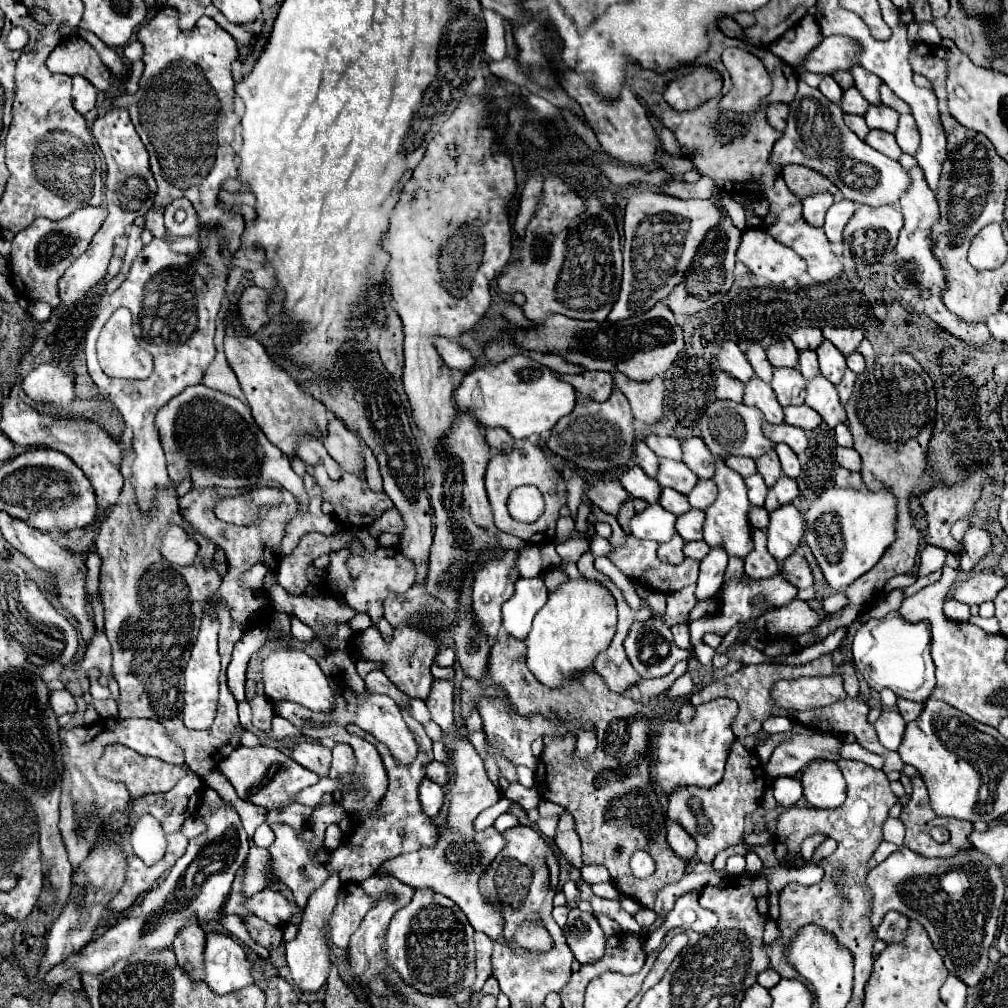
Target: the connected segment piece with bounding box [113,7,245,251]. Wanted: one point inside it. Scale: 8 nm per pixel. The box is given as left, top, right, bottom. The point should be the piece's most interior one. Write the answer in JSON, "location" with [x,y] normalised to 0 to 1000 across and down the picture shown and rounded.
{"location":[187,128]}

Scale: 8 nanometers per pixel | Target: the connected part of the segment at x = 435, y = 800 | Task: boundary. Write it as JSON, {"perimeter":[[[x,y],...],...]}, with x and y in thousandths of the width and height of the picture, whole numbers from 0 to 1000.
{"perimeter":[[[426,771],[420,773],[418,781],[416,781],[416,795],[420,799],[420,805],[426,809],[426,811],[432,811],[439,799],[439,793],[441,793],[441,785],[438,779],[430,777]]]}

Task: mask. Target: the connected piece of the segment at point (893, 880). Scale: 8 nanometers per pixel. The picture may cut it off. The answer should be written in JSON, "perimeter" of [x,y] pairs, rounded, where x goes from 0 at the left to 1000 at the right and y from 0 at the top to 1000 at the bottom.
{"perimeter":[[[896,838],[864,862],[860,870],[860,878],[866,884],[866,920],[872,920],[882,904],[892,904],[904,914],[912,914],[936,949],[939,963],[959,979],[967,979],[981,957],[979,943],[989,926],[989,908],[997,886],[993,866],[995,862],[989,856],[965,840],[949,844],[943,852],[920,852]]]}

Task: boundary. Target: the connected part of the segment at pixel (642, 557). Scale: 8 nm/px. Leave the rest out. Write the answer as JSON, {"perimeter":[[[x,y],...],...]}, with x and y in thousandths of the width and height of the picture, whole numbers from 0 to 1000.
{"perimeter":[[[628,531],[620,533],[620,543],[610,543],[608,549],[604,551],[604,555],[626,574],[634,576],[638,582],[642,582],[644,586],[654,586],[654,588],[664,588],[664,586],[672,586],[678,584],[682,580],[688,580],[691,576],[693,570],[693,557],[689,555],[680,555],[674,561],[664,561],[660,557],[652,555],[652,543],[654,539],[650,537],[638,537],[632,535]]]}

